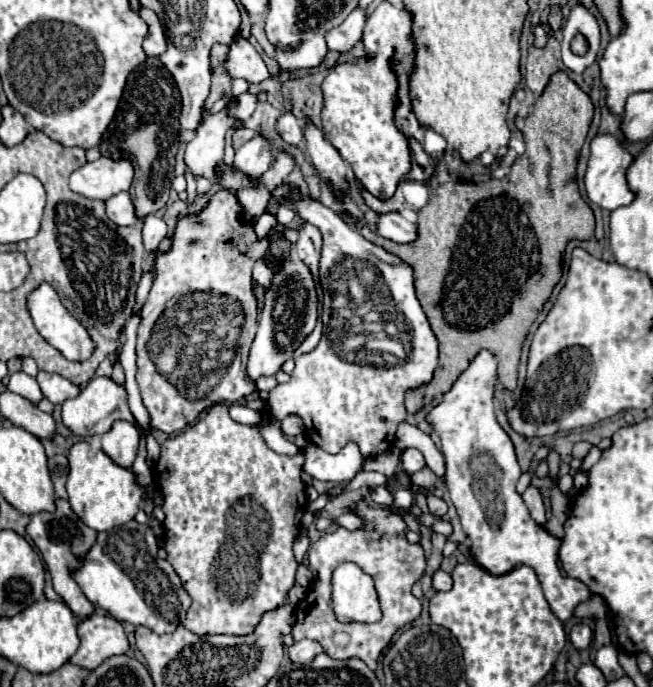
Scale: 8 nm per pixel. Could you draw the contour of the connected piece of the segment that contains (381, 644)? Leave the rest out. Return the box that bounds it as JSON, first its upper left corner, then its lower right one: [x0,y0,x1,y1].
[292,499,426,671]

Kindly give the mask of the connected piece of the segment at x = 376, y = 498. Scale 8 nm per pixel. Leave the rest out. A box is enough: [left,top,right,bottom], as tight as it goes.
[368,487,394,507]

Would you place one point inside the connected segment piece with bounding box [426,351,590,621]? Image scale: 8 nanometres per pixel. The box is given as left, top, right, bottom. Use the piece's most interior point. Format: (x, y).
(481, 469)

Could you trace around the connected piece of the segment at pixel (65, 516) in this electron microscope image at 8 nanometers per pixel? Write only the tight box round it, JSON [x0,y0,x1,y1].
[28,499,98,621]

